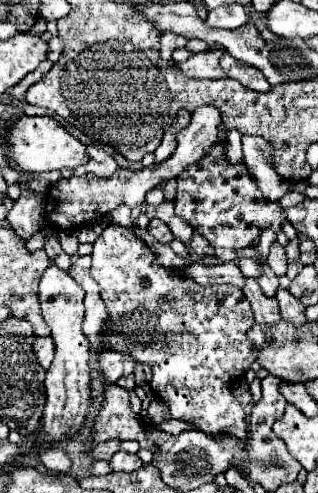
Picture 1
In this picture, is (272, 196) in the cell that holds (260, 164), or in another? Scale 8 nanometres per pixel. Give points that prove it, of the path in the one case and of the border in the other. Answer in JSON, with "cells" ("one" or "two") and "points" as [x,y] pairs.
{"cells":"one","points":[[268,180]]}

